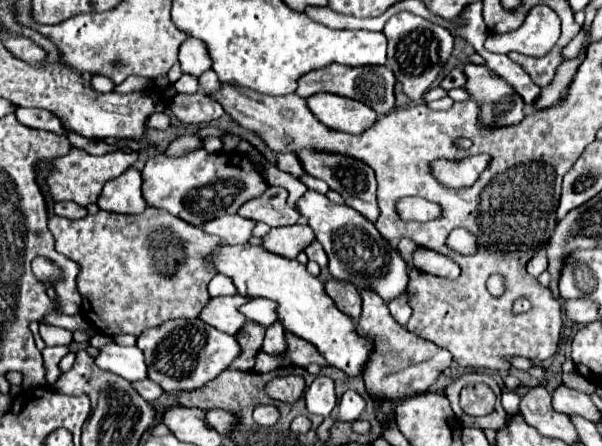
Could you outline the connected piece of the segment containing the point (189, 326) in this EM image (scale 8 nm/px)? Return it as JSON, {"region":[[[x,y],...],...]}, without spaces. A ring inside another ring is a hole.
{"region":[[[175,318],[147,328],[137,338],[137,346],[145,354],[149,378],[157,382],[165,392],[203,388],[207,382],[215,380],[223,370],[227,370],[229,364],[241,354],[241,346],[233,336],[203,324],[199,318]]]}

